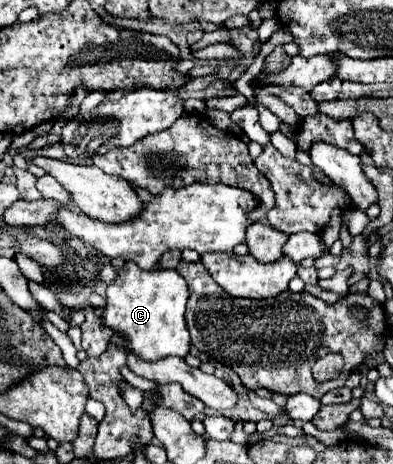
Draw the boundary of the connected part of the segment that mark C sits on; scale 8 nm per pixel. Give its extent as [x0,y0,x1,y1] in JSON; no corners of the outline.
[104,264,190,360]

